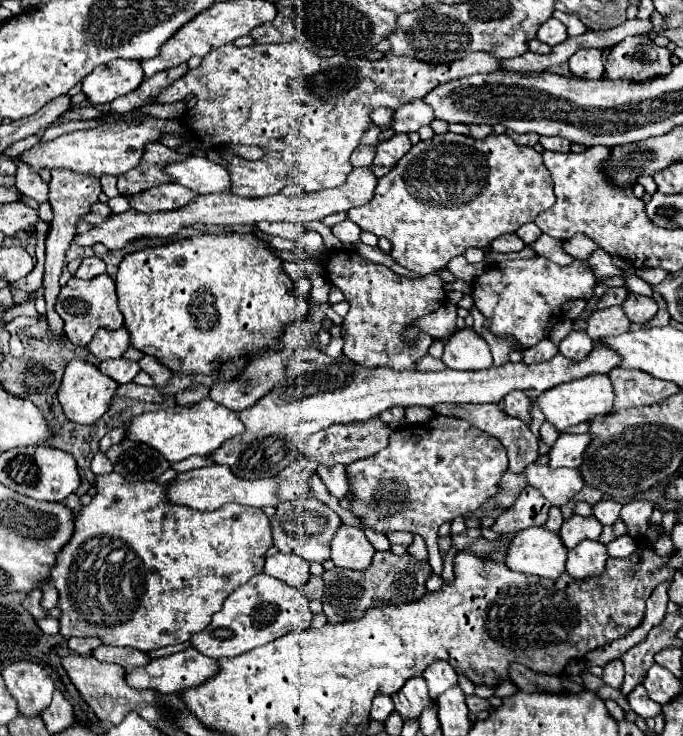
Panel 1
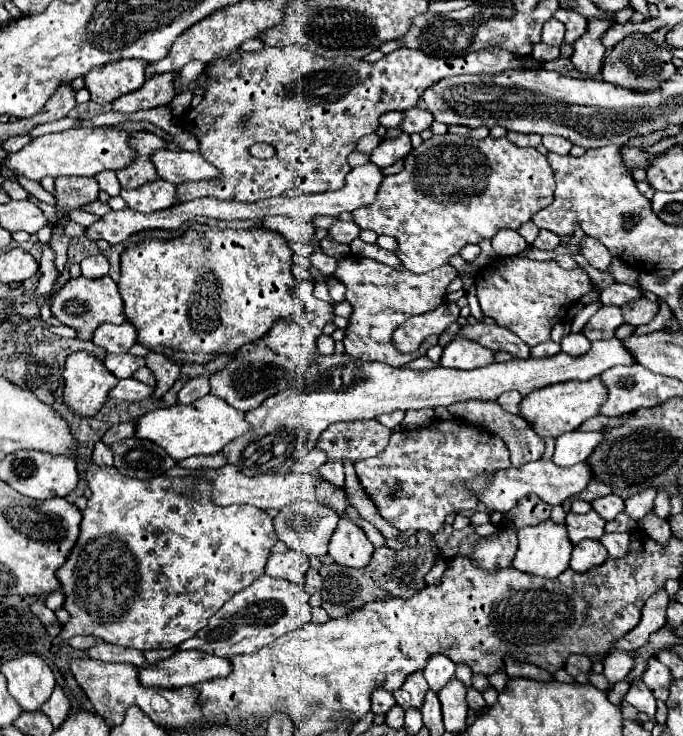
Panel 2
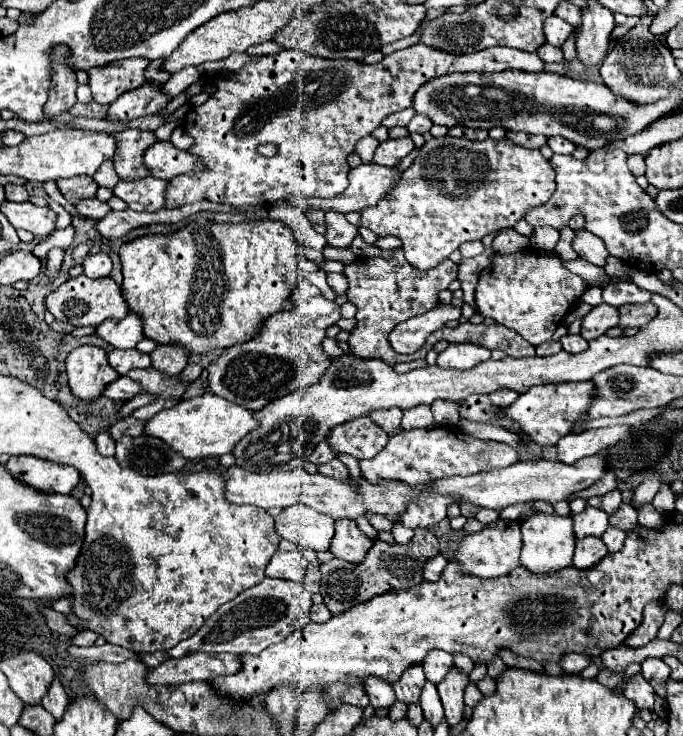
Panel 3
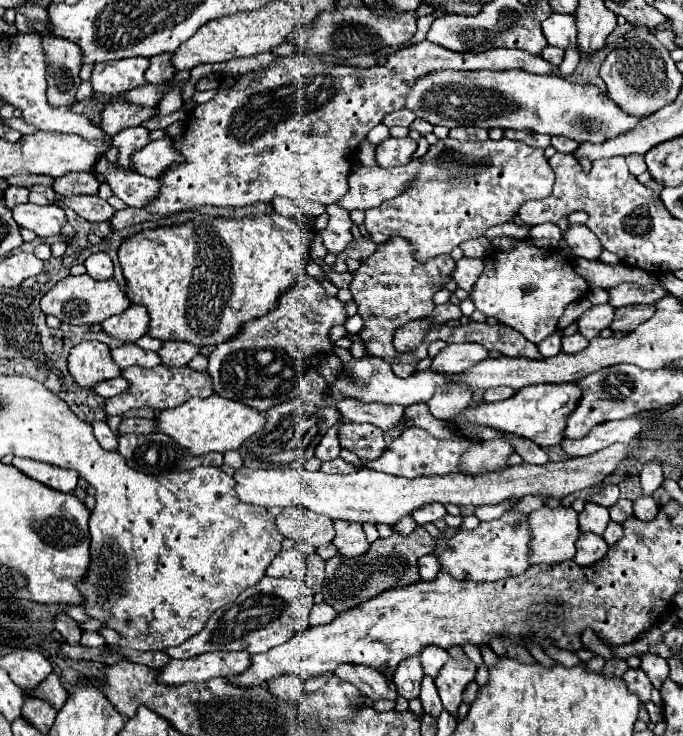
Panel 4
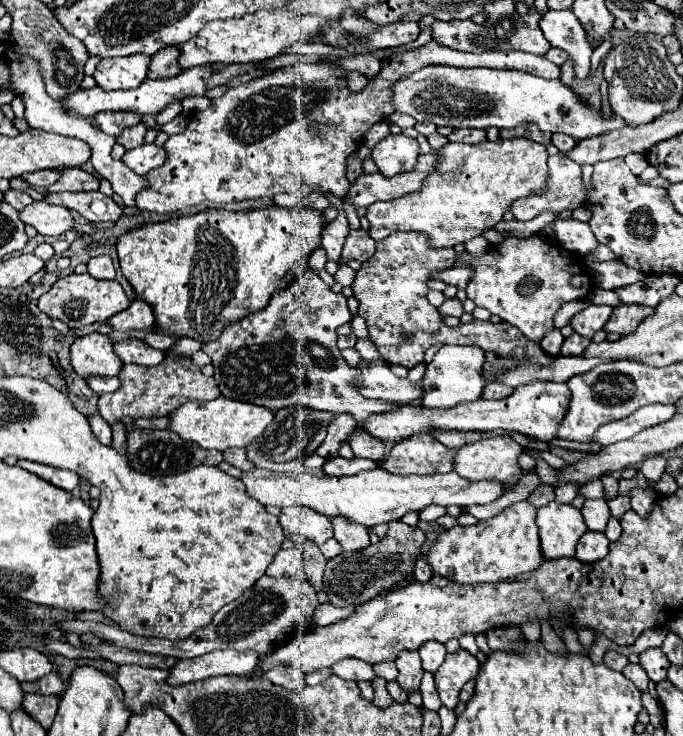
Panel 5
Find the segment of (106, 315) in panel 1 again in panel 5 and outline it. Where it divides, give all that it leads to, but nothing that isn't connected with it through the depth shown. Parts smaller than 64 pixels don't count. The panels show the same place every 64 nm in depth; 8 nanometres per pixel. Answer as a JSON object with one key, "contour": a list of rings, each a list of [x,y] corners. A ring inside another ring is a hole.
{"contour":[[[68,274],[60,278],[46,294],[40,296],[38,308],[46,312],[52,320],[62,320],[70,328],[82,328],[94,322],[106,322],[110,316],[126,310],[130,306],[128,296],[116,280],[98,280],[90,274]]]}

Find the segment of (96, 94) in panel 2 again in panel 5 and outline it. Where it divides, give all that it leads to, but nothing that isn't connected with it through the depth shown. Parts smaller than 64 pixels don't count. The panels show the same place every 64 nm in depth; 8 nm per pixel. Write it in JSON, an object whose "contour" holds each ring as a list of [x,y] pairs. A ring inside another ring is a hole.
{"contour":[[[140,54],[104,58],[94,72],[94,80],[102,90],[136,88],[146,78],[148,66],[150,66],[150,58]]]}

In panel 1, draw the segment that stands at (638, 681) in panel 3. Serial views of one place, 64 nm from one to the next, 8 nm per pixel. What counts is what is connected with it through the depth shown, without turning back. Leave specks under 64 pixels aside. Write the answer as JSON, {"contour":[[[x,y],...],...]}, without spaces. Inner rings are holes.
{"contour":[[[638,684],[626,698],[628,698],[628,702],[630,702],[630,708],[632,708],[638,716],[642,716],[642,718],[654,718],[654,716],[662,710],[660,704],[656,704],[654,700],[648,698],[648,694],[644,692],[644,686],[642,686],[642,684]]]}

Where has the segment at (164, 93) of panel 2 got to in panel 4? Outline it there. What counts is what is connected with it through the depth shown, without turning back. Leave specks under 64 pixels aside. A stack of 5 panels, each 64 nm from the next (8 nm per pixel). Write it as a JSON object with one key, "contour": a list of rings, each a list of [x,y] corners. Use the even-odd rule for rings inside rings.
{"contour":[[[114,102],[102,110],[100,128],[108,136],[116,136],[116,132],[130,128],[130,126],[140,126],[144,120],[148,120],[152,116],[156,116],[156,108],[138,108],[134,104]]]}

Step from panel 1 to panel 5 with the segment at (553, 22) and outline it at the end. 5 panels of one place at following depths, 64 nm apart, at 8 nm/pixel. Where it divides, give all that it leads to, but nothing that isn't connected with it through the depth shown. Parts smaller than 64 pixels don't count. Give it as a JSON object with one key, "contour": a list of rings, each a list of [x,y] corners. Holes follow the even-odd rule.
{"contour":[[[548,10],[540,20],[540,30],[552,46],[568,52],[568,56],[574,60],[576,80],[586,82],[594,48],[588,44],[580,20],[576,20],[570,10]]]}

